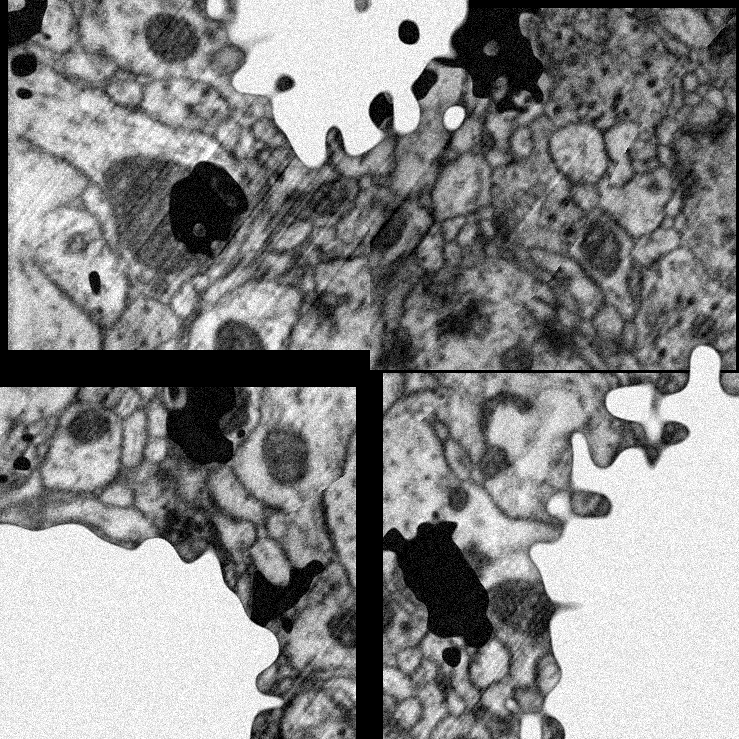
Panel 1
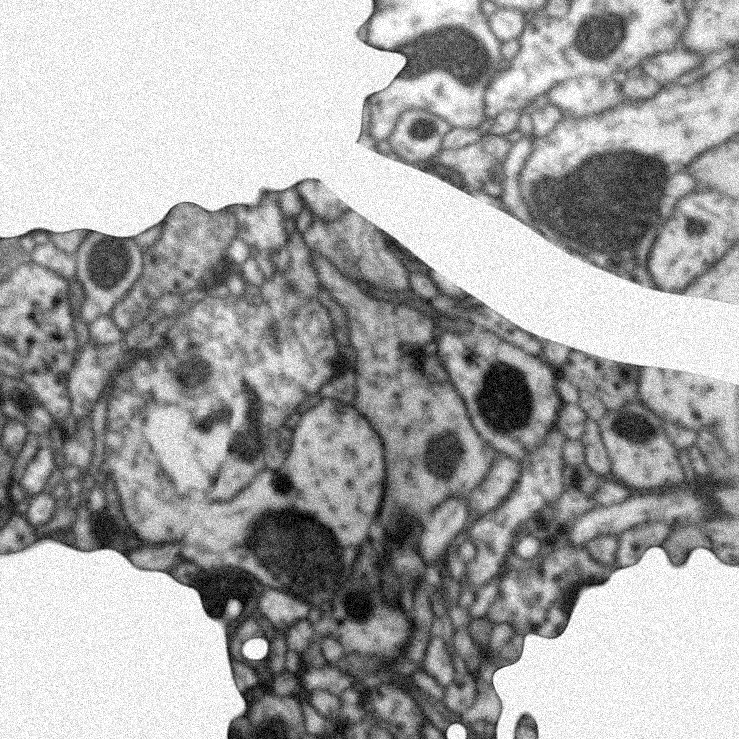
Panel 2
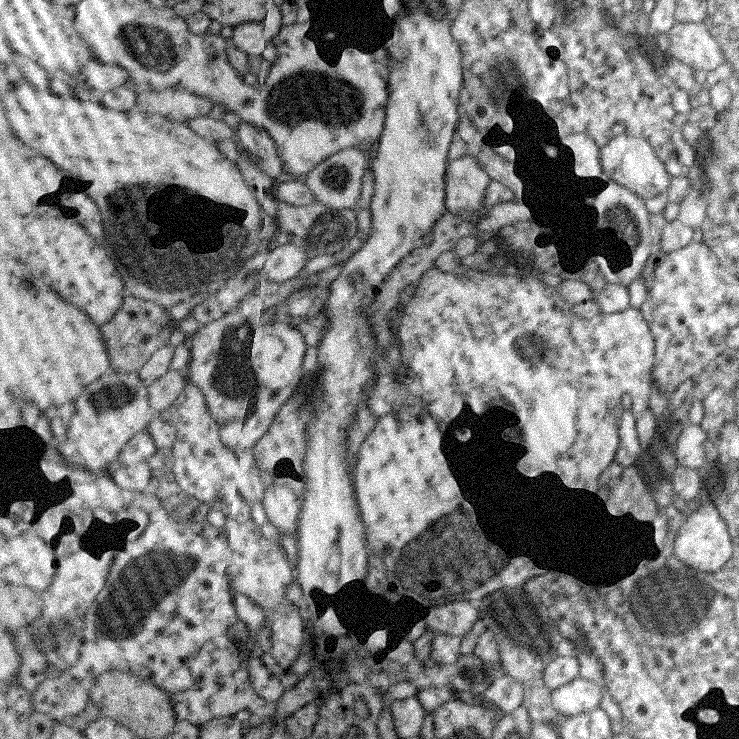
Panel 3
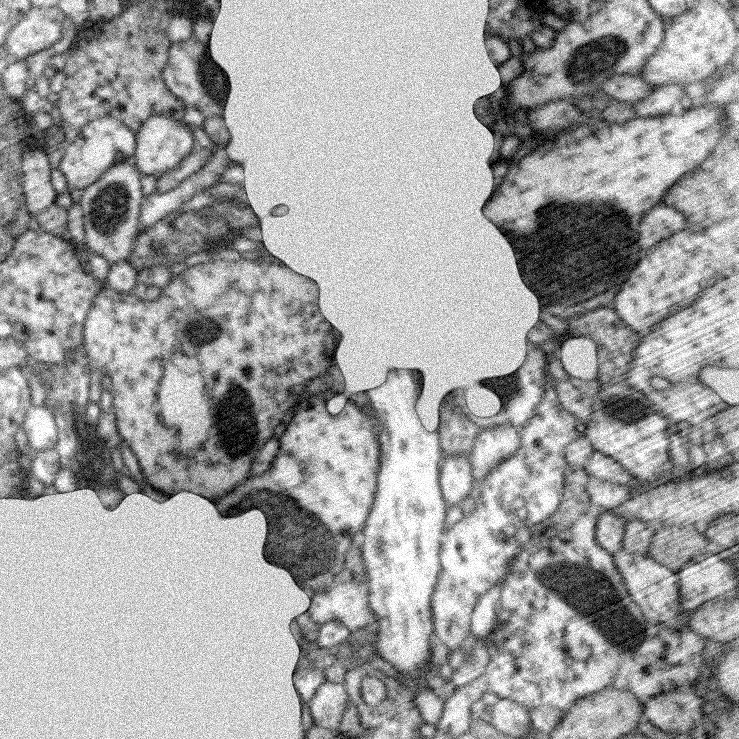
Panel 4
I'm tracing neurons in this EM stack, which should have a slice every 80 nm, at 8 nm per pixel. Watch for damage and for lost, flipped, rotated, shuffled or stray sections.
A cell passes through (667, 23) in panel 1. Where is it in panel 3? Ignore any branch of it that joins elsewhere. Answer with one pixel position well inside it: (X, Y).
(691, 43)

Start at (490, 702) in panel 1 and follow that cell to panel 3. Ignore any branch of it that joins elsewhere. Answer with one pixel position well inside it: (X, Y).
(505, 694)

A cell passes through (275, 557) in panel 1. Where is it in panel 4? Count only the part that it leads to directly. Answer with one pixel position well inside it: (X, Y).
(456, 474)

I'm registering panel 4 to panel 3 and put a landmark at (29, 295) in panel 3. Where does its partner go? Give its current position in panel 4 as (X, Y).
(711, 310)

